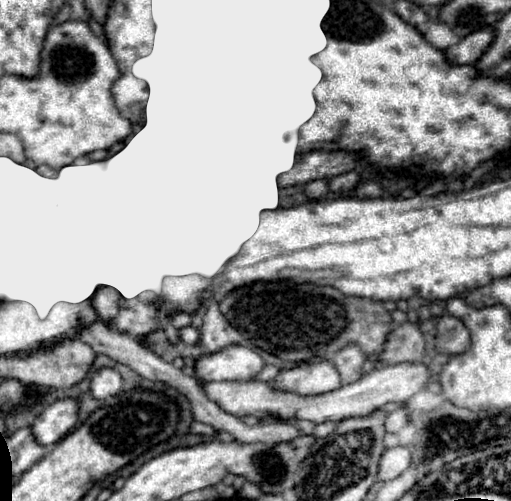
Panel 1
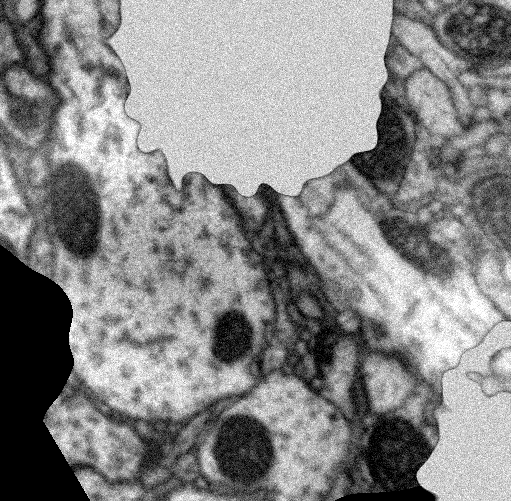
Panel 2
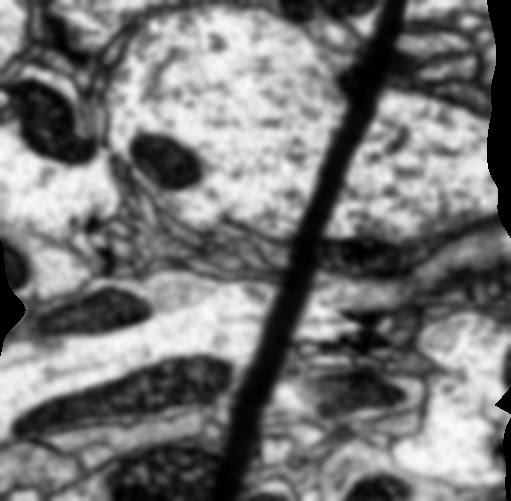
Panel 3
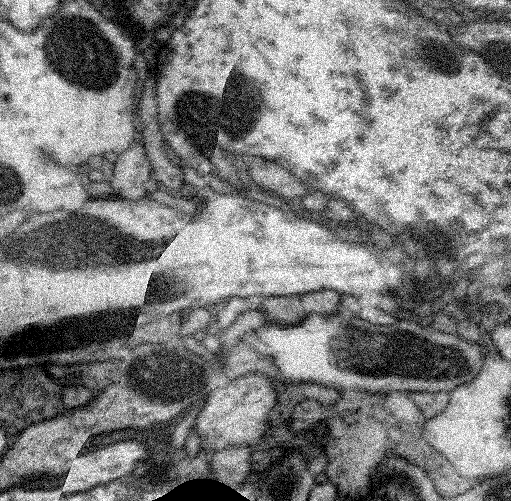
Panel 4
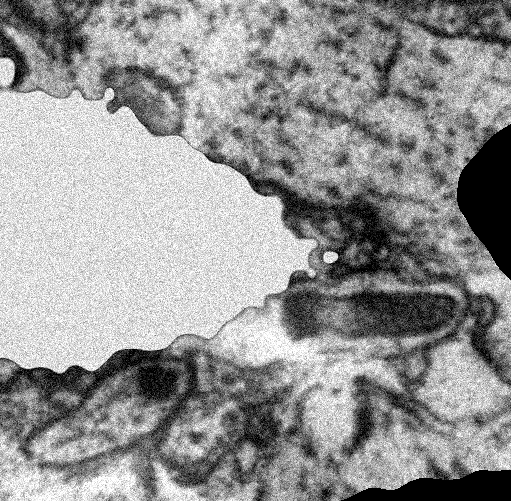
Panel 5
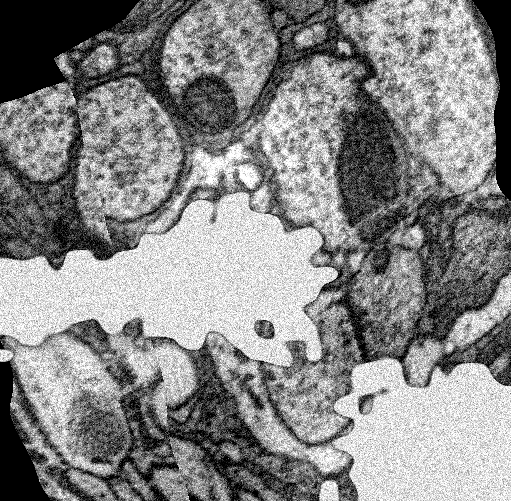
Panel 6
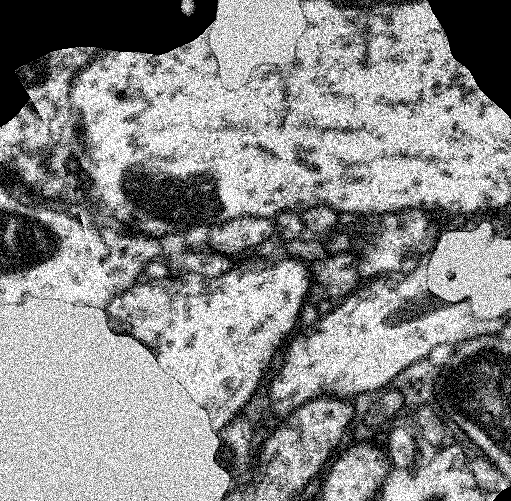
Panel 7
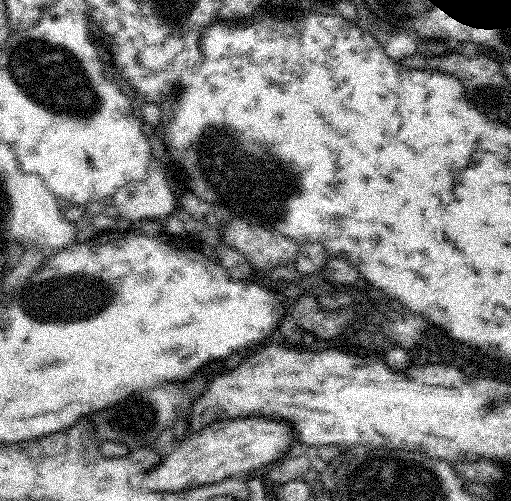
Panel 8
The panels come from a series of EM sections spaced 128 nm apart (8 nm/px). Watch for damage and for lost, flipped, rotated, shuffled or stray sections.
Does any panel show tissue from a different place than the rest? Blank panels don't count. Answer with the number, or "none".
6

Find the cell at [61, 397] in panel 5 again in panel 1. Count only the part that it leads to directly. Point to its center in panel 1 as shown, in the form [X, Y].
[106, 383]

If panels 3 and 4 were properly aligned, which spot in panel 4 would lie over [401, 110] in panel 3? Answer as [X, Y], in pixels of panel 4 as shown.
[498, 99]

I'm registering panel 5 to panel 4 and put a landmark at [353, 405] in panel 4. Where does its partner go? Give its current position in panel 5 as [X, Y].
[327, 376]

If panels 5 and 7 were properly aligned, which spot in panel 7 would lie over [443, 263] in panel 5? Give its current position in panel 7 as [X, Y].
[508, 207]

